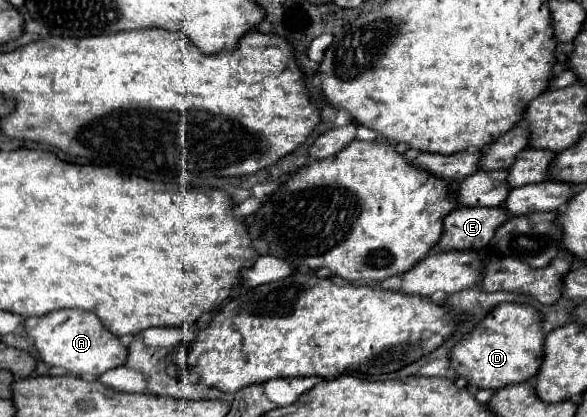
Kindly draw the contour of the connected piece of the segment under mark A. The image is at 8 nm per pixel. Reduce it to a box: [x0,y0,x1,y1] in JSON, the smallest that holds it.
[25,309,127,377]

